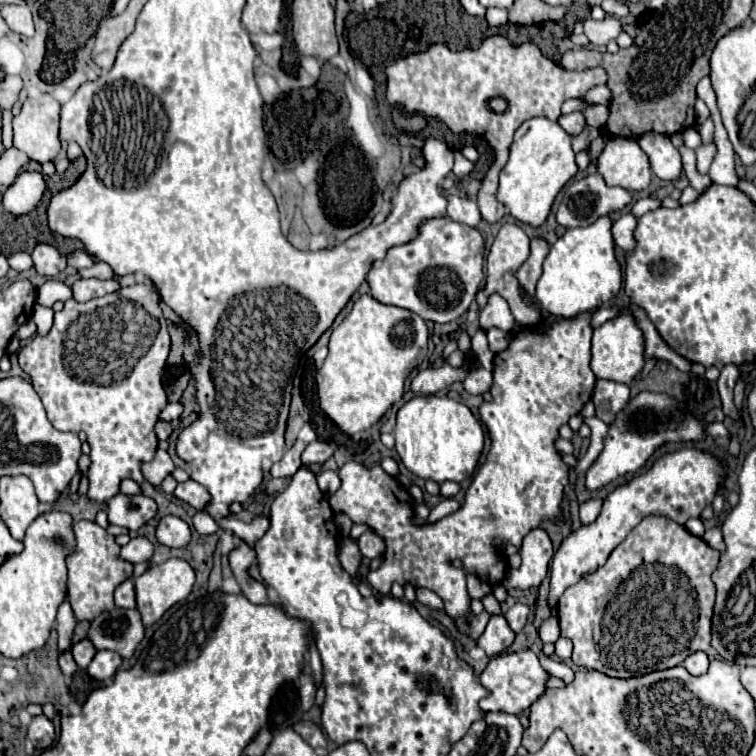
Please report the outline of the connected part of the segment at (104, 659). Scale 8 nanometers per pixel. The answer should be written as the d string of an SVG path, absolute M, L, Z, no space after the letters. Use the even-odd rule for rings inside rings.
M100 650L100 652L96 652L96 656L92 658L92 662L90 662L90 666L86 668L86 672L88 672L94 680L104 682L104 680L110 680L110 678L116 674L116 670L118 670L120 664L122 664L122 658L120 658L116 652Z

